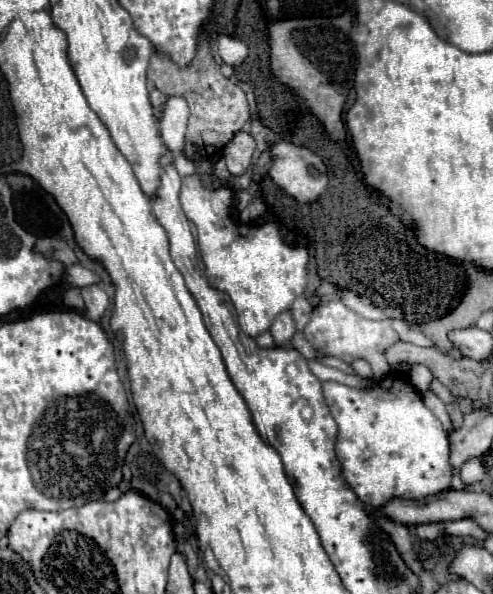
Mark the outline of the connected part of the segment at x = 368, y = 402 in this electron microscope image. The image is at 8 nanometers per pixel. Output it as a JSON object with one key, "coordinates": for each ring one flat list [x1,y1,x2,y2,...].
{"coordinates":[[390,374,384,382,368,390,356,390,338,382,324,382,324,398,338,424,336,458,342,464,342,474,368,510,378,510,392,498,420,500,450,488,452,472,448,464,448,434,432,410,426,408,406,374]]}

